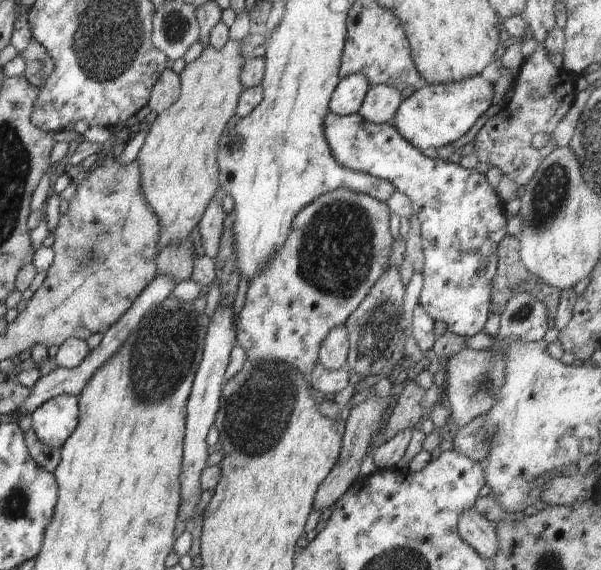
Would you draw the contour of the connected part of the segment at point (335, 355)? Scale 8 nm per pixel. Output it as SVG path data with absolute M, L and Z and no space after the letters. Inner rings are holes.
M338 326L329 331L319 349L319 361L326 370L334 371L346 368L349 350L349 335L347 329Z

